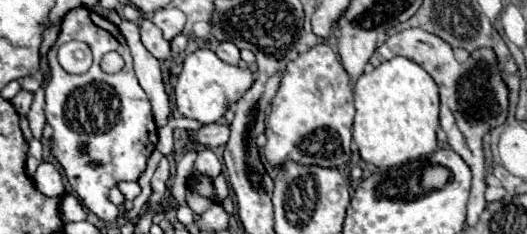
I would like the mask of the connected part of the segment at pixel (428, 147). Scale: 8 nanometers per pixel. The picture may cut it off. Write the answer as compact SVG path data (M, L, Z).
M394 57L378 65L372 73L360 75L354 91L356 115L352 135L366 163L390 169L436 151L436 129L440 125L438 87L420 65L404 57Z

